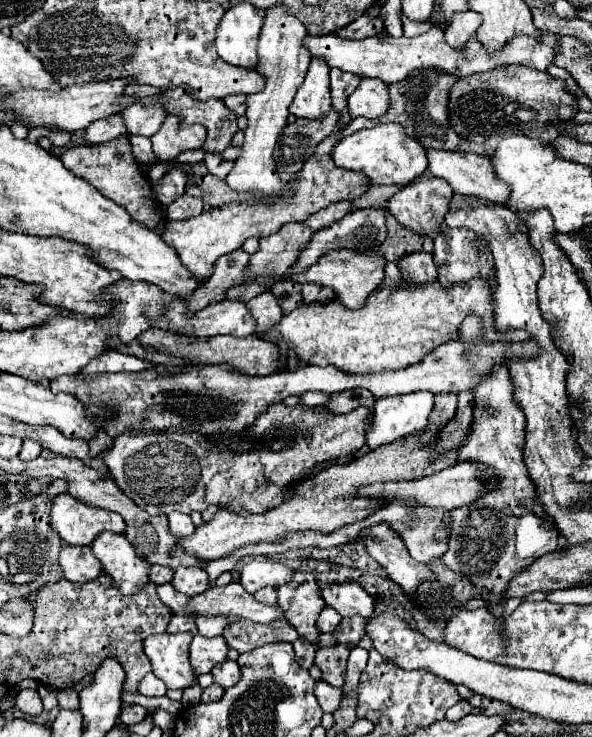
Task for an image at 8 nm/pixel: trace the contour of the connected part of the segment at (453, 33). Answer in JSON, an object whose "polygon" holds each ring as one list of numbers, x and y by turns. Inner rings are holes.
{"polygon":[[468,10,462,14,456,14,452,18,452,24,446,28,446,42,452,48,464,48,472,36,476,36,476,30,480,28,482,20,476,12]]}

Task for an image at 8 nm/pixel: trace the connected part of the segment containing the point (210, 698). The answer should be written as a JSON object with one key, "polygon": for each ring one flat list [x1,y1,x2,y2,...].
{"polygon":[[212,684,212,686,204,688,204,692,202,692,202,702,216,702,216,700,222,698,222,694,224,694,224,688,218,686,218,684]]}

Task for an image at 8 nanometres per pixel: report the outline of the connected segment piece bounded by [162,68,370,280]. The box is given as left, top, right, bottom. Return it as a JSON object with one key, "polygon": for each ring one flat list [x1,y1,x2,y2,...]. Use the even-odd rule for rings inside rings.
{"polygon":[[338,68,330,70,332,106,336,108,340,118,338,118,336,130,328,138,324,138,324,142,316,148,316,152,304,162,302,170,296,174,290,196,274,198,272,202,230,202,230,204,218,206,218,208,212,208,212,210,204,210,202,214,198,214,194,218,188,218,188,220,182,220,182,222,168,220,168,224,166,224,168,228,164,230,162,238,178,250,180,260,184,262,184,266,194,276,198,276,200,280,208,280,208,276,212,276,212,272,214,272,216,260,220,256,232,252,232,250,238,250,252,236,266,238,268,234,276,234,286,222,308,220,308,216,312,216,314,212,326,208,328,204,340,202,340,200,360,198,368,190,368,186,370,186,368,176,352,172,352,170,338,168,332,160,332,150,334,150,336,142,340,140,340,136,336,136,336,134,352,122,346,100,358,84,360,84,360,78,356,74,340,72]]}

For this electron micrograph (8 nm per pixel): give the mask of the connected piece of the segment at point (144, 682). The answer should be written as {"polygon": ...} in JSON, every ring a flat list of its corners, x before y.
{"polygon":[[152,672,148,676,144,676,138,684,138,692,144,696,164,696,166,694,166,686,162,680,158,680]]}

